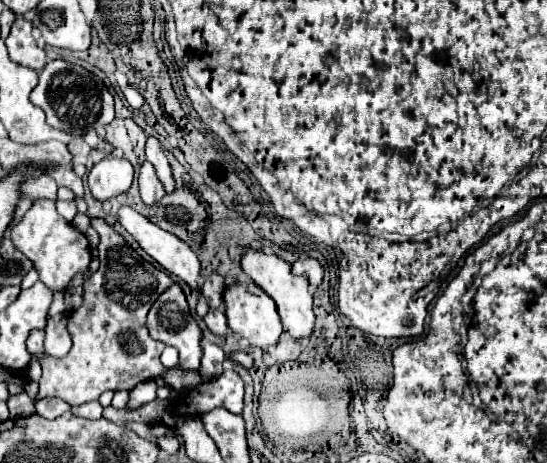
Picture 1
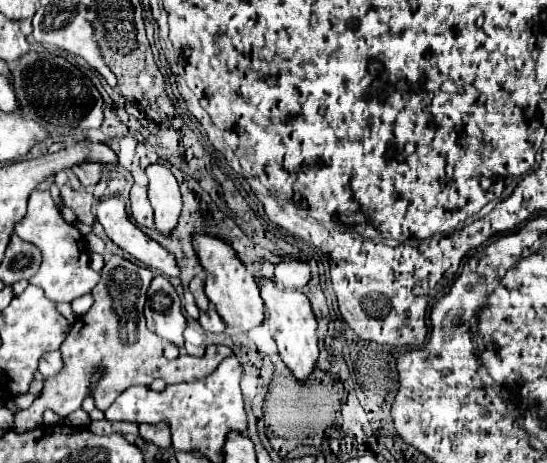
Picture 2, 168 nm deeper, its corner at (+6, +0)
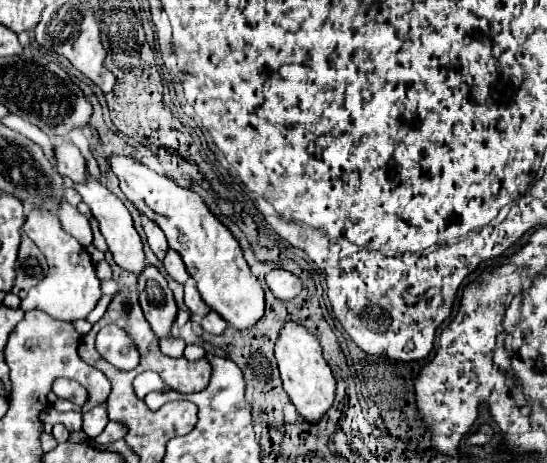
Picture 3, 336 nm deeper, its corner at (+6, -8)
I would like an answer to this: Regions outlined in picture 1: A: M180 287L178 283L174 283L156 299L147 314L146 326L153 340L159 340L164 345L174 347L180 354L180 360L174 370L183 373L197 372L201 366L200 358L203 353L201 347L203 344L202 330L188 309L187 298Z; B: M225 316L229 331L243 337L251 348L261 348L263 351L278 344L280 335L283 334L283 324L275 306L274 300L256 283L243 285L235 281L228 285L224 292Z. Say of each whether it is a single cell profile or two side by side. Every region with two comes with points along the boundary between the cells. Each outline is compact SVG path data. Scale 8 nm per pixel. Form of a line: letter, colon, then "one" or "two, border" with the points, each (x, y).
A: one
B: one

